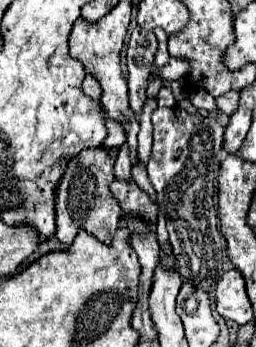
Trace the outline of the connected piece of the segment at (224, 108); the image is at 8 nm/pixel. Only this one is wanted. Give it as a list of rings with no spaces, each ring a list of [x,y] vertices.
[[[238,91],[236,93],[226,93],[226,95],[222,95],[222,97],[218,97],[216,99],[216,103],[218,103],[218,109],[222,111],[222,113],[226,113],[226,115],[232,115],[232,111],[236,111],[238,109]]]

